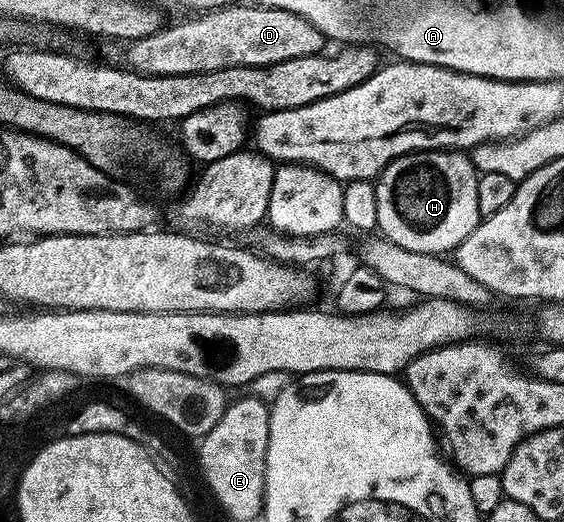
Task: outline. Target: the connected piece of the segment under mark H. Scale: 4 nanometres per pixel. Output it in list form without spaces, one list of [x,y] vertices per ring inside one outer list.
[[[419,150],[416,154],[403,154],[401,158],[396,158],[386,167],[386,169],[375,179],[374,185],[376,195],[378,196],[378,230],[383,237],[389,242],[398,244],[402,248],[410,248],[410,252],[426,252],[427,254],[447,255],[449,252],[455,251],[458,244],[462,244],[462,240],[466,240],[466,236],[470,236],[470,232],[474,232],[474,228],[482,220],[480,209],[478,208],[478,184],[476,183],[478,171],[472,165],[472,159],[467,153],[457,152],[454,150]]]

